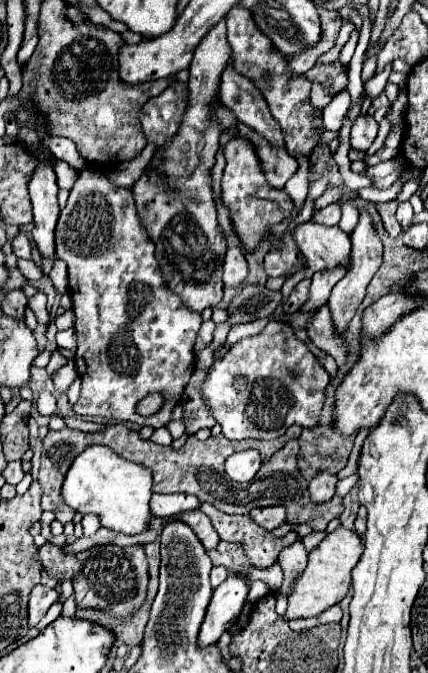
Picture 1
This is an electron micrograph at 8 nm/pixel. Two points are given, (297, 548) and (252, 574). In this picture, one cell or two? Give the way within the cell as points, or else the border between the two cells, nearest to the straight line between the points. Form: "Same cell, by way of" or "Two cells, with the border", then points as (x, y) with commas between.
Two cells, with the border (278, 562), (279, 565), (281, 565), (281, 569), (283, 569), (284, 575), (283, 585), (281, 585), (279, 592)

